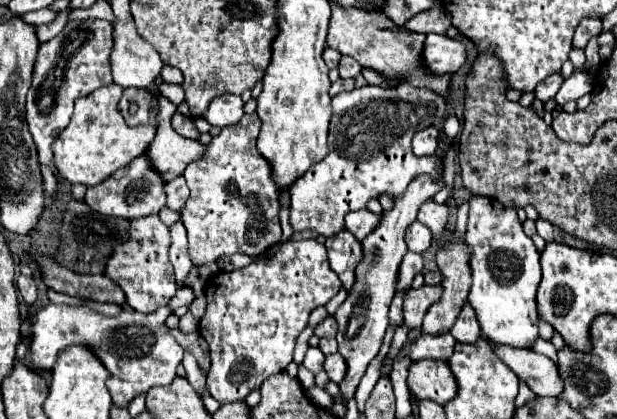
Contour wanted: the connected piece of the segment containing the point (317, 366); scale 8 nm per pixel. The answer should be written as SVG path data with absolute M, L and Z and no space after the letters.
M310 347L308 353L306 353L306 357L304 357L304 361L302 361L302 365L316 375L316 373L322 371L322 361L324 361L324 359L326 359L326 357L324 357L324 353L322 353L318 347Z

